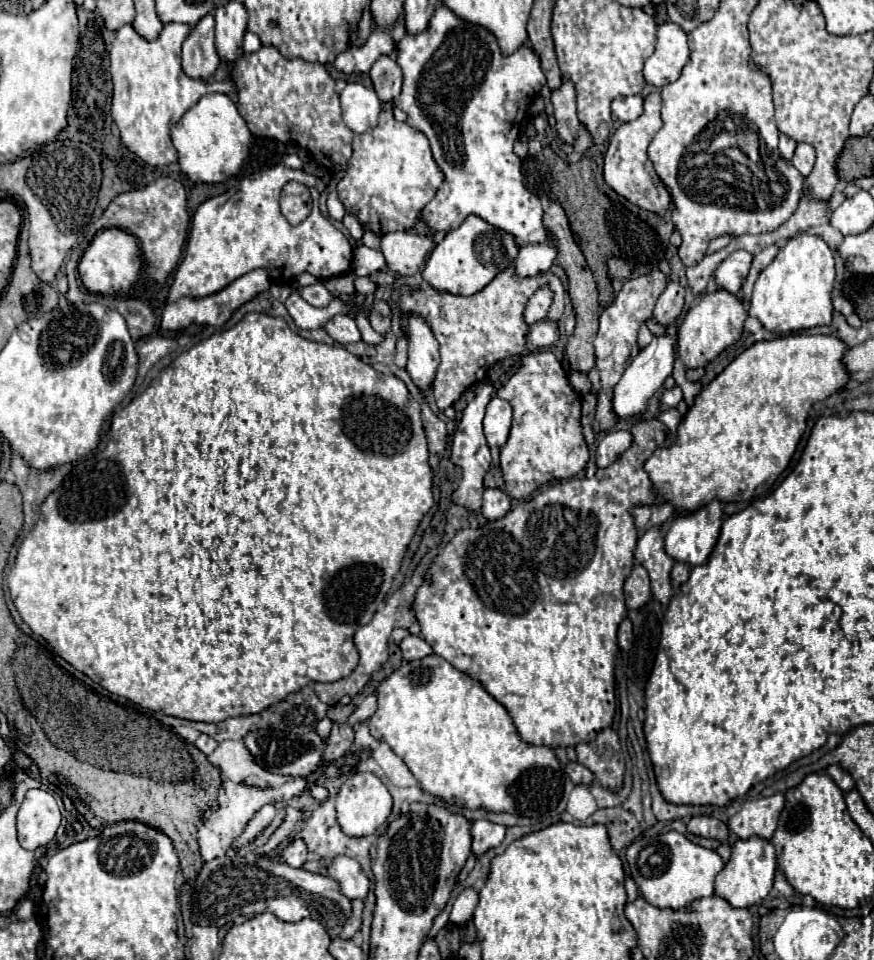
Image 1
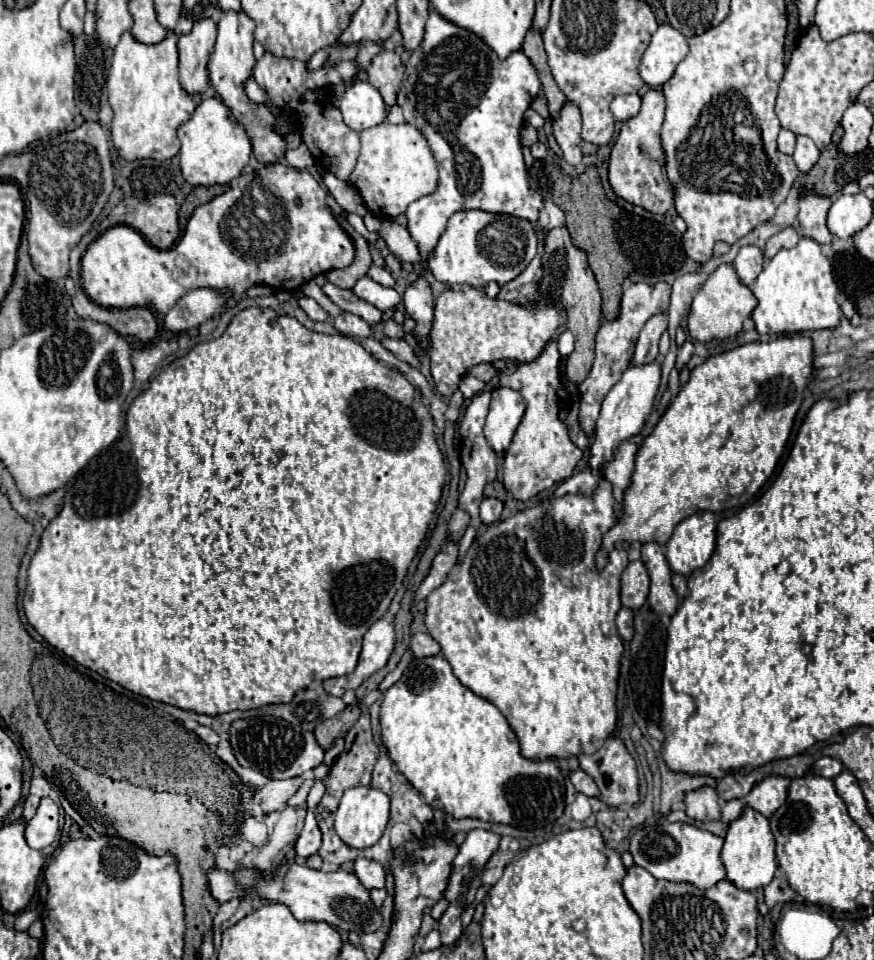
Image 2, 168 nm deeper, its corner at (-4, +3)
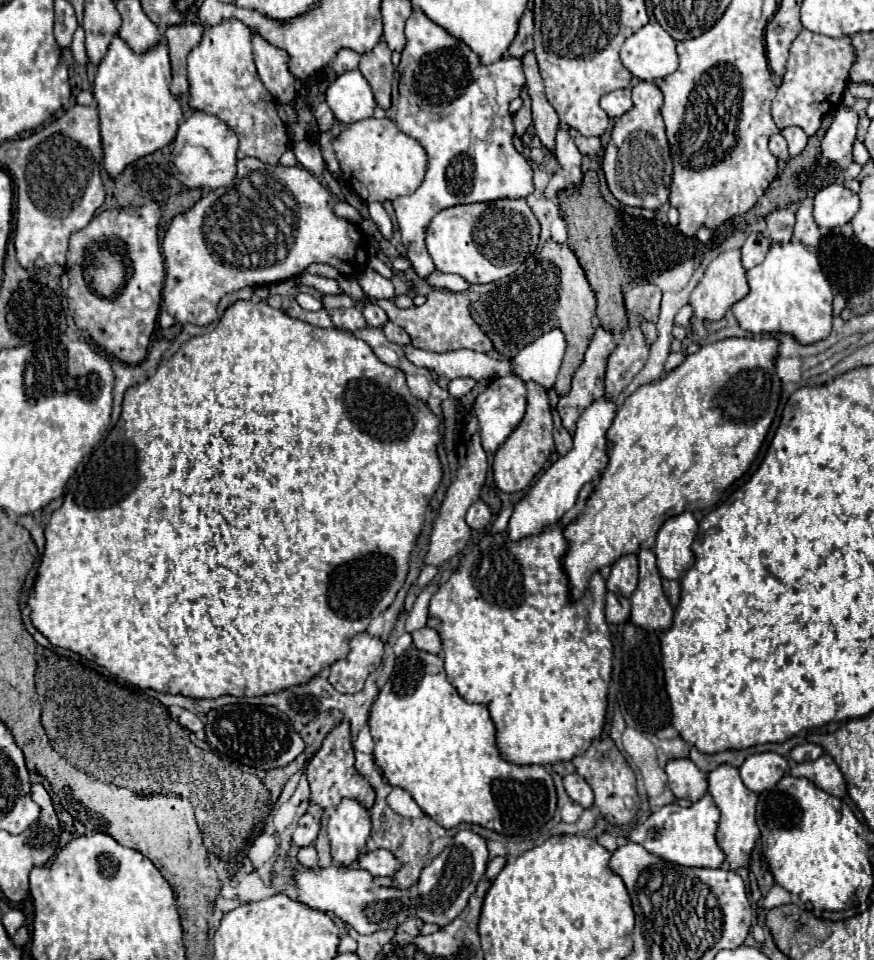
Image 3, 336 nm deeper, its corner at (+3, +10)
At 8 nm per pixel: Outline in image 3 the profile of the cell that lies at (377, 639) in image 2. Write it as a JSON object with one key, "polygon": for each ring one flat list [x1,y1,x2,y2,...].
{"polygon":[[362,631,350,641,350,653,328,667,328,681,340,693,358,693,368,675,382,665,382,657,384,639]]}

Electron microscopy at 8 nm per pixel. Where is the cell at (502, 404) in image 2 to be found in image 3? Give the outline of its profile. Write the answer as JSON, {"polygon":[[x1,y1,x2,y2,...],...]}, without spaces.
{"polygon":[[508,375,508,377,498,377,494,379,484,393,480,393,476,397,474,403,474,413,480,421,480,435,482,435,482,447,490,453,494,453,504,441,506,437,514,431,514,427,522,421,526,411,526,389,524,389,524,381,520,377]]}

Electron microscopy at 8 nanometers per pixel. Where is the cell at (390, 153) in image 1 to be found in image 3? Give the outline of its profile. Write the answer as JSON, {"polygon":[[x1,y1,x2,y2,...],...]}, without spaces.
{"polygon":[[362,119,352,125,344,133,334,139,334,153,338,157,344,179,350,181,354,191,362,201,394,201,396,197,414,193,424,181,426,173,426,151,424,147,410,135,402,133,392,119]]}

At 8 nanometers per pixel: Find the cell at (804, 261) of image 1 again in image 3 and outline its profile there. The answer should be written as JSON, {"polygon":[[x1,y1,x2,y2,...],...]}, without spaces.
{"polygon":[[792,239,788,243,772,245,766,259,748,271,750,293,732,307,742,329,750,333,792,333,800,343,816,343,832,331,832,286,822,273,818,257,806,249,800,241]]}

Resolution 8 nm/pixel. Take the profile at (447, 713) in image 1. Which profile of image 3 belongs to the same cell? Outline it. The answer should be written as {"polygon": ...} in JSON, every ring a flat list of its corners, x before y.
{"polygon":[[408,647,394,663,390,679,380,689,370,711,370,733,374,737,374,759,382,767,390,785,406,789,420,809,444,829,460,823,476,823,504,835,522,835,538,831,556,811,556,789,552,777,542,765,508,763,496,743,496,727,490,711,482,703,468,703,444,675,440,655]]}

